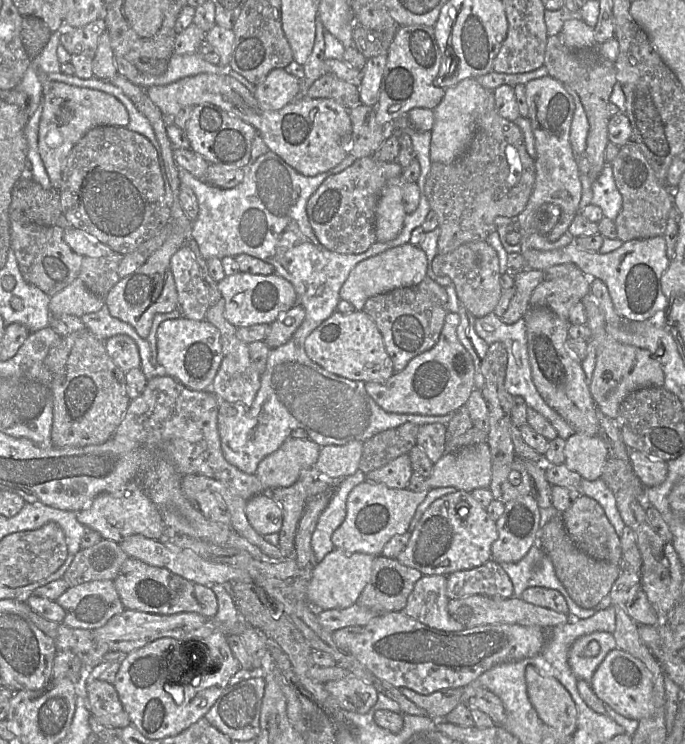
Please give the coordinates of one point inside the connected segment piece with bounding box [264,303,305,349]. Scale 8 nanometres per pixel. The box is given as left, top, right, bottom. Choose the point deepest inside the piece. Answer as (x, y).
(280, 331)

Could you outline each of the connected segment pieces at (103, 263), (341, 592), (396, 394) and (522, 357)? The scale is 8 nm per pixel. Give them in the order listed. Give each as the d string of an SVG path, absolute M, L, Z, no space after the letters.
M116 252L99 258L84 257L78 277L91 292L104 299L121 279L118 267L122 258L123 255Z
M335 548L317 564L307 589L308 602L317 610L345 609L357 603L369 582L375 556Z
M449 312L437 343L428 351L412 358L400 372L384 382L365 382L369 396L384 411L396 414L442 416L463 407L475 389L474 364L471 355L457 337L458 313Z
M490 313L483 317L476 318L475 323L481 324L484 330L487 329L489 335L491 335L491 337L494 337L494 342L502 343L507 351L508 363L505 376L506 390L513 397L521 396L525 400L529 408L532 408L543 415L553 425L553 427L557 431L558 437L566 440L567 438L575 434L576 432L570 426L570 424L545 403L533 383L531 365L529 362L527 350L526 321L524 320L524 318L519 319L513 324L506 324L502 322L500 318L494 313Z

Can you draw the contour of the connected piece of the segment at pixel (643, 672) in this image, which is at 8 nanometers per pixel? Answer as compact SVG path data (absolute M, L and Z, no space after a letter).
M611 650L594 672L589 684L603 703L626 718L639 721L654 712L652 675L640 660L623 650Z

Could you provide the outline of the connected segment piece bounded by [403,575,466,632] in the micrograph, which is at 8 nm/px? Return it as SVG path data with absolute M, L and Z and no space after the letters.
M423 575L414 585L403 612L416 621L439 631L457 632L466 629L447 611L450 599L446 594L445 575Z

